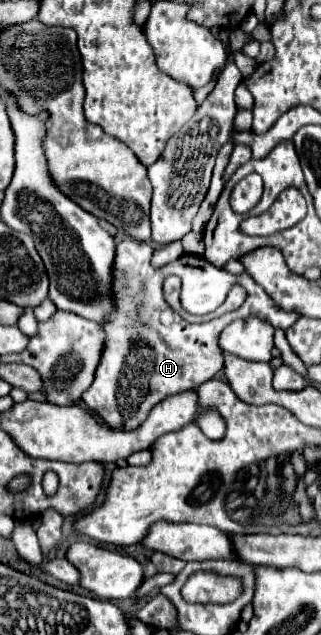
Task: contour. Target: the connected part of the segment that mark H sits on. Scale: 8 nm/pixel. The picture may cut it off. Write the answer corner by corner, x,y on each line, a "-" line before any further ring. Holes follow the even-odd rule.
123,239
117,243
117,257
115,257
115,265
113,265
113,293
117,293
117,305
121,305
121,317
113,317
113,321
109,321
107,325
103,325
107,339
105,339
105,353
101,357
101,363
97,367
95,373
95,381
91,383
91,387
83,393
83,403
87,405
87,409
91,409
97,417
101,417
101,421
111,427
111,429
123,429
123,431
135,431
149,415
149,411
163,401
167,395
175,395
181,393
185,389
197,389
199,385
207,383
209,379
215,377
215,373
219,373
223,369
223,351
219,347
219,333
235,319
245,319
249,315
257,315
265,321
269,321
273,327
281,327
281,329
289,329
299,317
301,313
297,311
285,311
281,309
267,293
265,289
261,289
261,285
257,285
247,273
241,275
231,275
223,269
217,269
213,265
209,265
209,261
205,261
205,257
199,255
181,255
179,259
163,265
161,269
155,269
151,265
151,253
153,247
149,243
141,243
135,239
-
169,275
179,275
179,277
197,277
197,285
213,285
213,281
221,283
221,285
233,285
239,283
245,287
247,291
247,299
245,303
231,311
221,315
219,319
211,319
207,323
201,325
191,325
187,321
183,321
163,299
163,279

